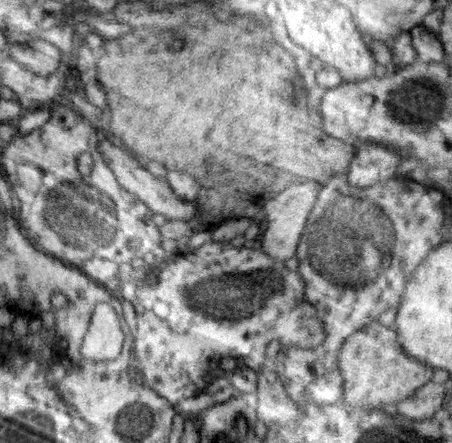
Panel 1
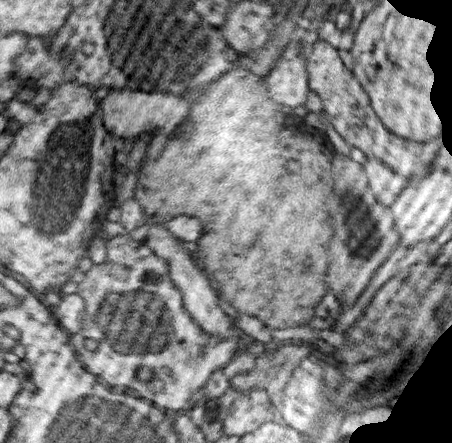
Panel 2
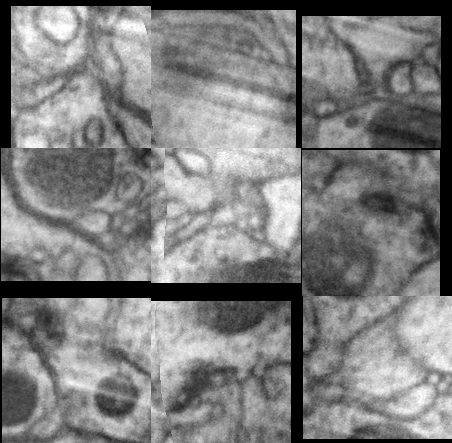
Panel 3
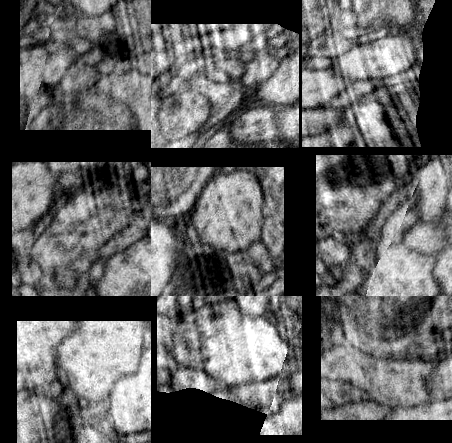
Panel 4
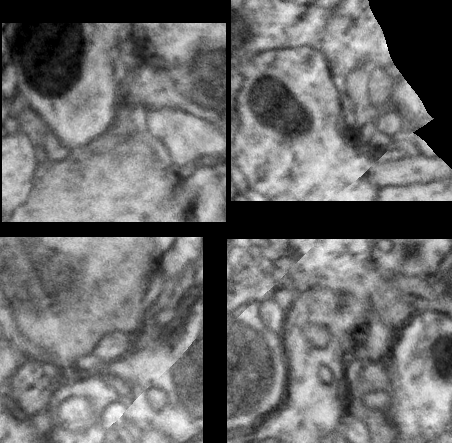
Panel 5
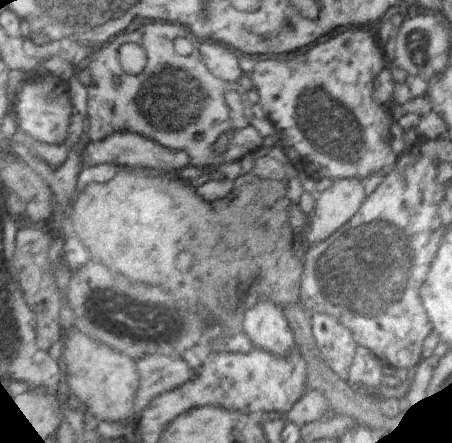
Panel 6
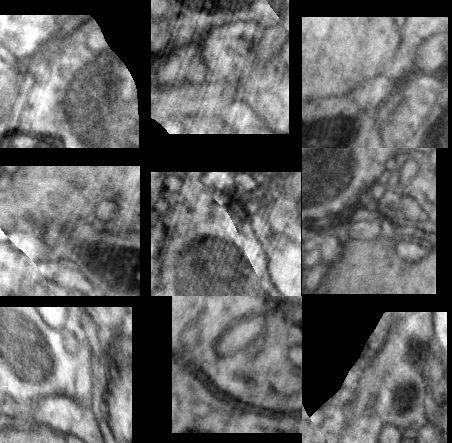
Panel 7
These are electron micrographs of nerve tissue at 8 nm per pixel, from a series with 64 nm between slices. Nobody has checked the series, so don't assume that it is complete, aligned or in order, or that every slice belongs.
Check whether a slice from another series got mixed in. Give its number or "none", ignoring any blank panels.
4

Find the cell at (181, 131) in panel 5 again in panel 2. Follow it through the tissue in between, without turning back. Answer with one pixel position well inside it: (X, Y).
(126, 116)

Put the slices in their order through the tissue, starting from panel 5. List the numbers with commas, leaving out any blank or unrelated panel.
5, 3, 1, 2, 6, 7

